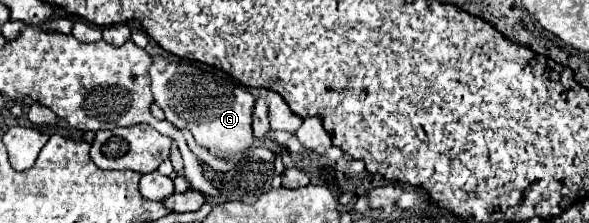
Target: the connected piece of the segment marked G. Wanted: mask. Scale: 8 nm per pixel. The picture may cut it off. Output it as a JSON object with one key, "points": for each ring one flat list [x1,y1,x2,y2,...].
{"points":[[151,57,149,75,155,103,165,111,165,119,177,129,189,129,195,141,209,149,209,153,229,159,237,151,245,151,253,145,255,135,251,129,251,117,255,97,243,89,237,79,211,65,169,61,165,57]]}

